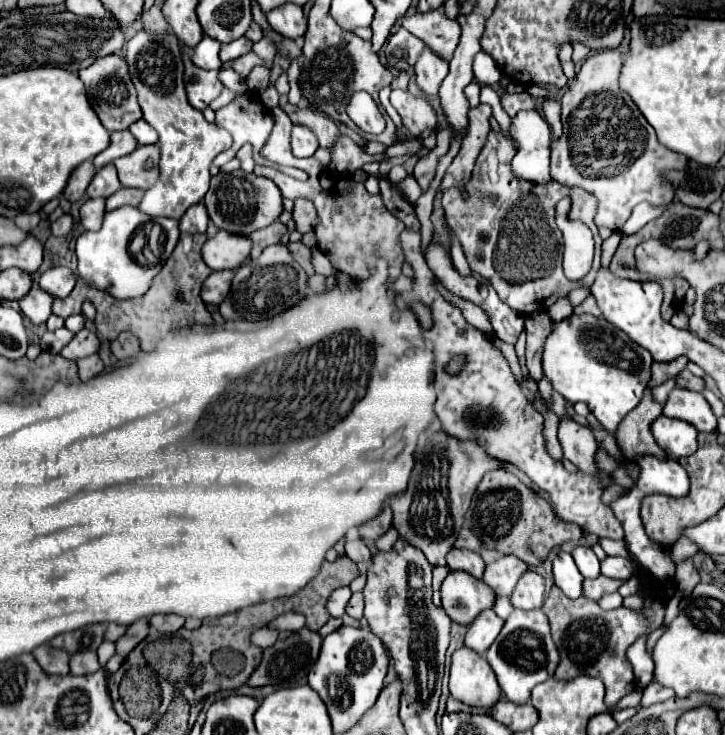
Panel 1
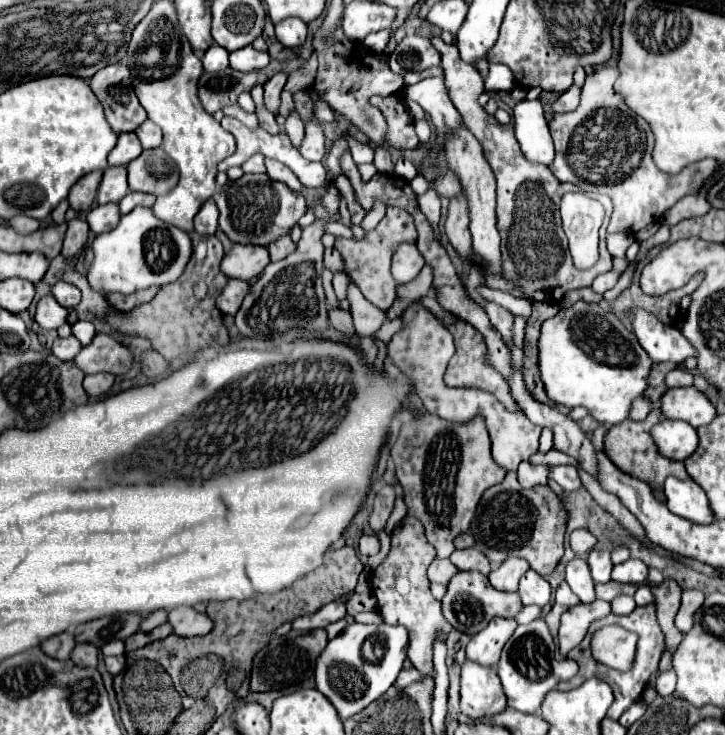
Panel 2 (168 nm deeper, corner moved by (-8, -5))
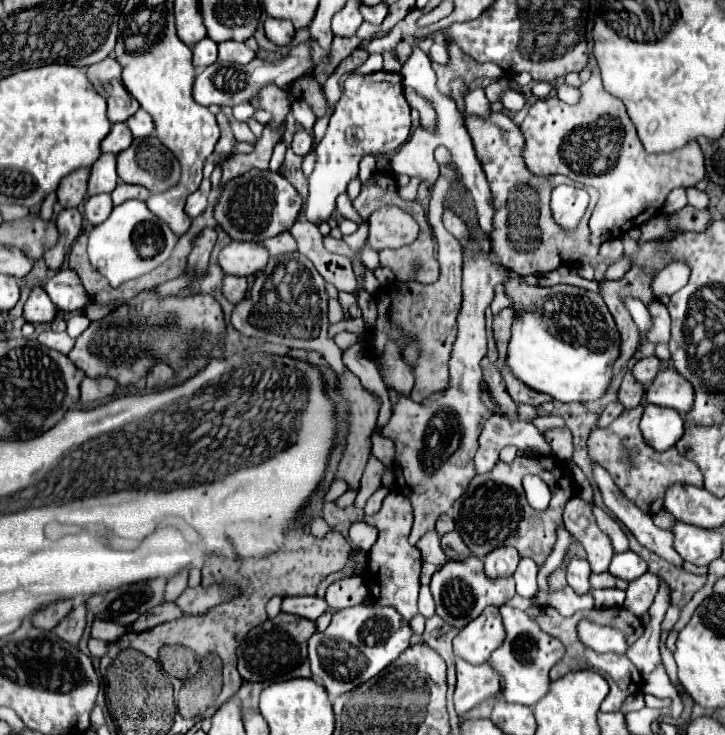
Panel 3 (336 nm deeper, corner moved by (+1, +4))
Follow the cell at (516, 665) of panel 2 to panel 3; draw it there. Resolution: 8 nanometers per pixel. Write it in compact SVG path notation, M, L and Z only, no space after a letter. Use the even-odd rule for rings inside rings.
M501 606L501 616L507 628L507 638L505 642L491 654L489 664L501 674L503 688L505 688L505 700L513 704L523 704L523 706L535 706L537 700L549 692L549 670L563 658L565 648L563 644L545 634L535 620L531 620L525 612L511 608L511 606Z

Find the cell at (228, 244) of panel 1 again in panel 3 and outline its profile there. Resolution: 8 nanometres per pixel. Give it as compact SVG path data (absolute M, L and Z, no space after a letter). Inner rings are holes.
M231 242L219 254L219 264L225 274L251 276L265 268L269 252L257 242Z

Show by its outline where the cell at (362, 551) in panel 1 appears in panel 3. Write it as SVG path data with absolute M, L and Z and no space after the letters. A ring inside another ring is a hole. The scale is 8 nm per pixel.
M355 522L349 530L349 536L353 540L353 544L365 552L371 550L371 546L377 542L377 528L373 528L371 524L367 522Z

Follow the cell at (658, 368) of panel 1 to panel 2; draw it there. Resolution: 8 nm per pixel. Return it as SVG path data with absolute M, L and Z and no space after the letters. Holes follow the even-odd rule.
M658 363L652 367L652 373L650 373L650 379L648 379L648 389L646 389L646 397L652 399L652 403L658 403L662 399L662 395L666 393L666 375L672 371L672 369L678 369L676 363Z

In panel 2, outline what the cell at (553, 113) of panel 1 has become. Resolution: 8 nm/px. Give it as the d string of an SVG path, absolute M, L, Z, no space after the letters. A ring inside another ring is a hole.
M572 85L568 91L564 91L564 93L552 103L552 111L554 111L554 113L566 113L566 111L572 111L578 103L580 103L580 87L578 87L578 85Z

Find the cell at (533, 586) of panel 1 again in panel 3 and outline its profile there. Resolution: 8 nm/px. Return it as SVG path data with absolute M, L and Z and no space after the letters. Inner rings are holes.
M521 558L515 574L517 582L517 594L525 598L533 598L537 594L537 564L529 558Z

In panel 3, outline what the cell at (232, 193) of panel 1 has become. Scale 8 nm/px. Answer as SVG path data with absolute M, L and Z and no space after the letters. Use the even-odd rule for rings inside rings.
M249 170L225 186L215 206L215 218L233 240L263 242L289 230L295 224L301 206L303 200L299 192L285 180L285 176L271 170Z

